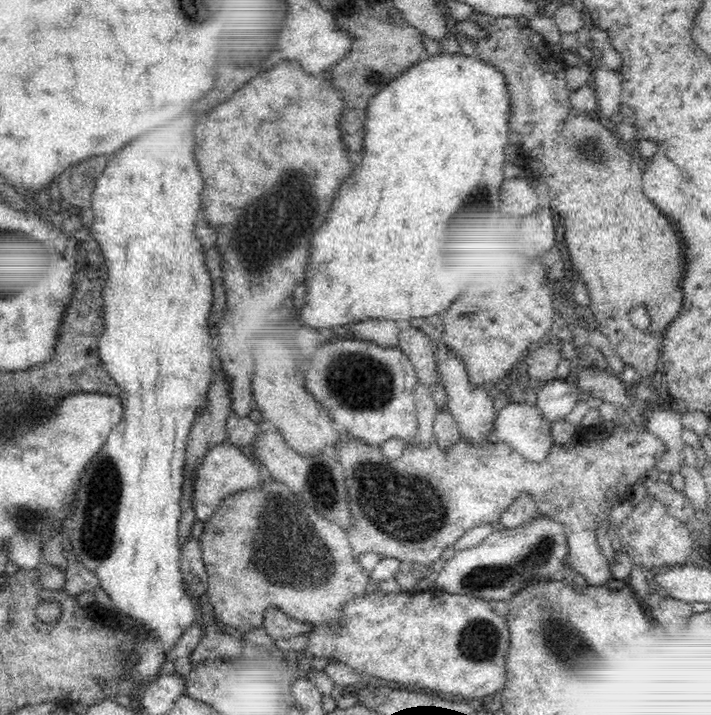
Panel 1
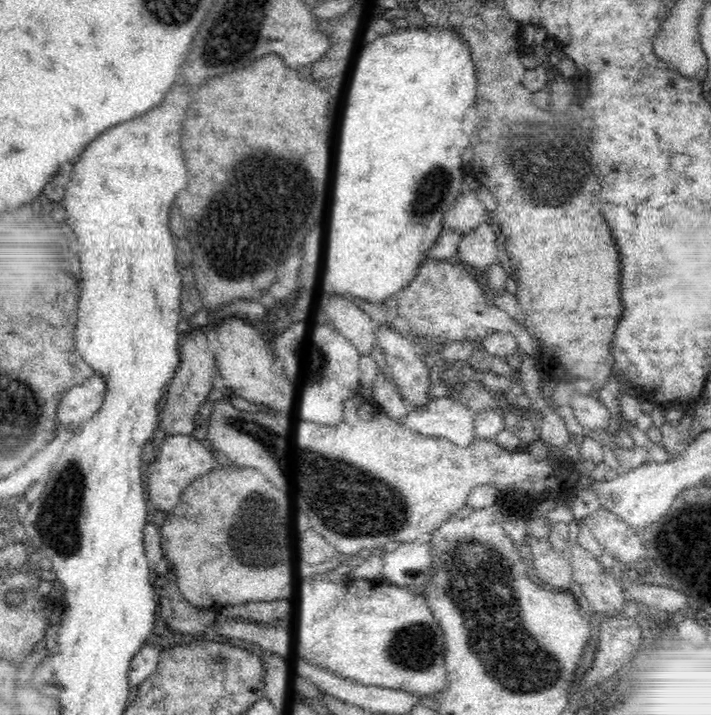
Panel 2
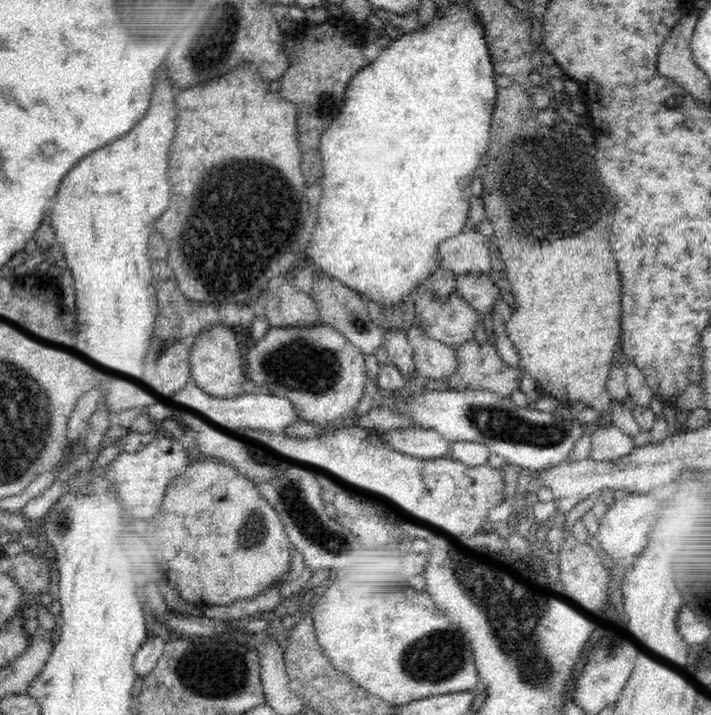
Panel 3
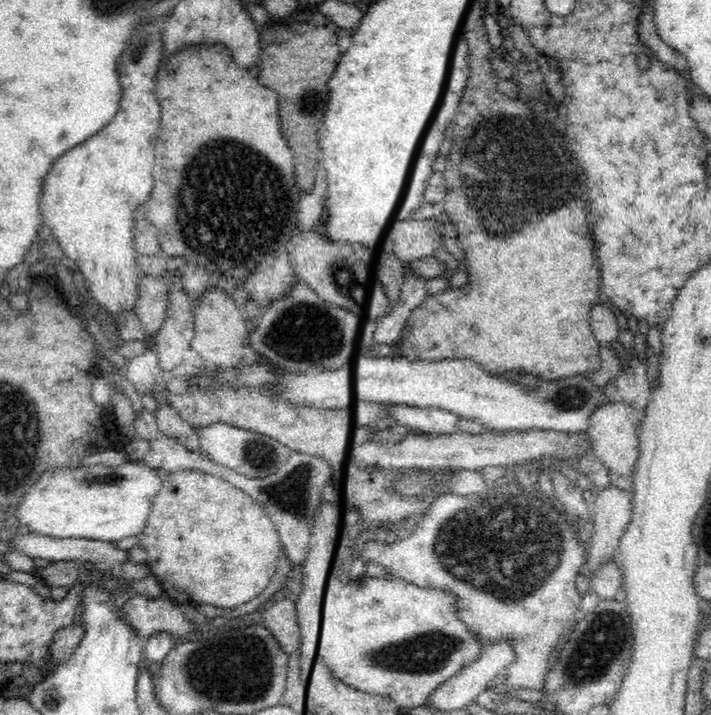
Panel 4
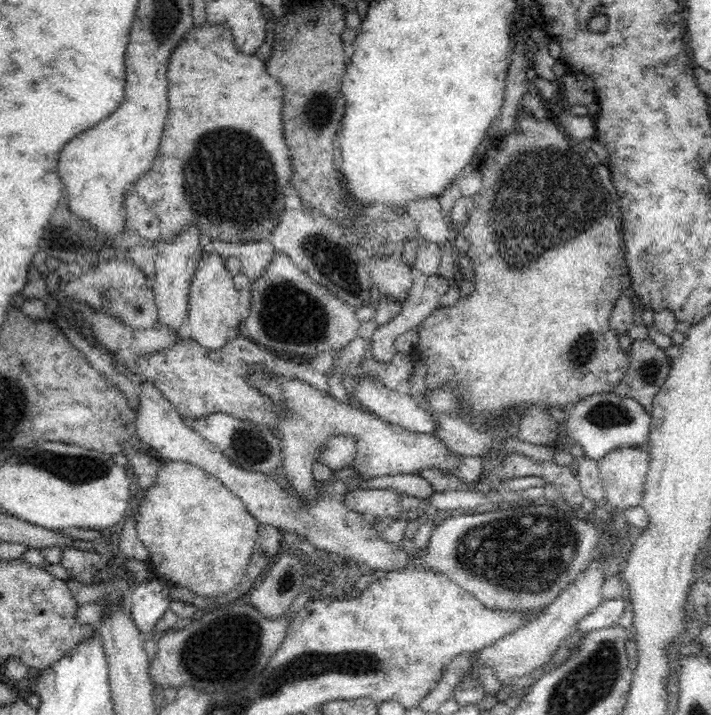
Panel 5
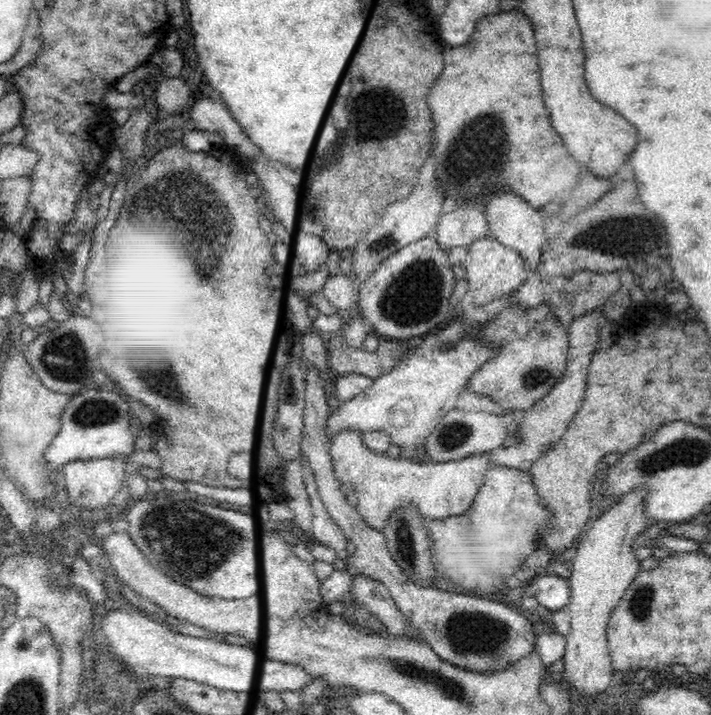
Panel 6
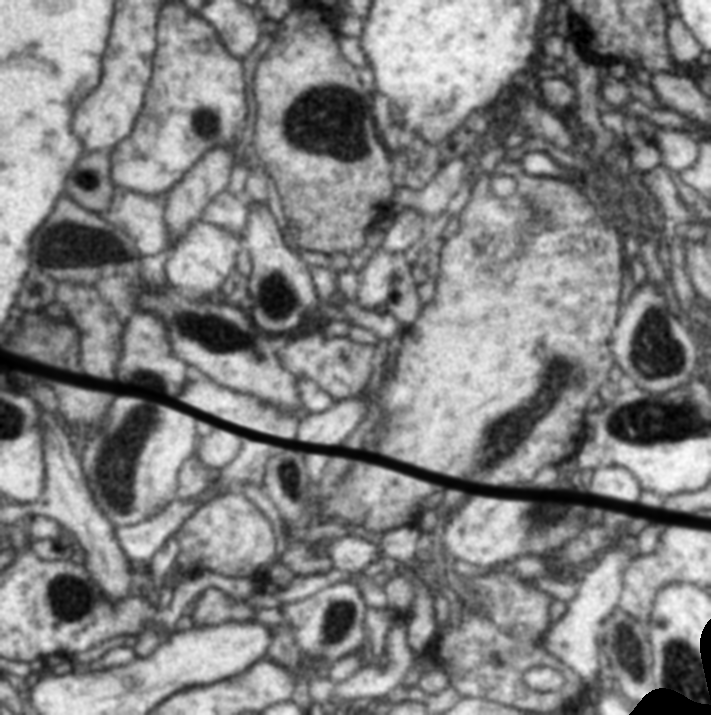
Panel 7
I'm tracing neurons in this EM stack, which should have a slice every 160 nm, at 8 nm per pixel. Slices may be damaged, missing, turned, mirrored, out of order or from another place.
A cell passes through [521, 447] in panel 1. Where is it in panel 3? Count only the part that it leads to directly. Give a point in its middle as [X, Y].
[425, 445]

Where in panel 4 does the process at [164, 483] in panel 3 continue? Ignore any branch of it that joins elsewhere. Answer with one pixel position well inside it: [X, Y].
[110, 503]

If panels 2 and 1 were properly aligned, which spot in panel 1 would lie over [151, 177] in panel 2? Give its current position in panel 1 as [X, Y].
[170, 181]

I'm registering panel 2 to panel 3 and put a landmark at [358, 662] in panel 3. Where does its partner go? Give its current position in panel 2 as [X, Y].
[328, 648]

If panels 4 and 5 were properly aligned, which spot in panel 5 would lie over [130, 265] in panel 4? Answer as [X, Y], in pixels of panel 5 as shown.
[137, 259]

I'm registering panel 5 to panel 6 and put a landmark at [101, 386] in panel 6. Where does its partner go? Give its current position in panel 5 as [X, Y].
[619, 384]

